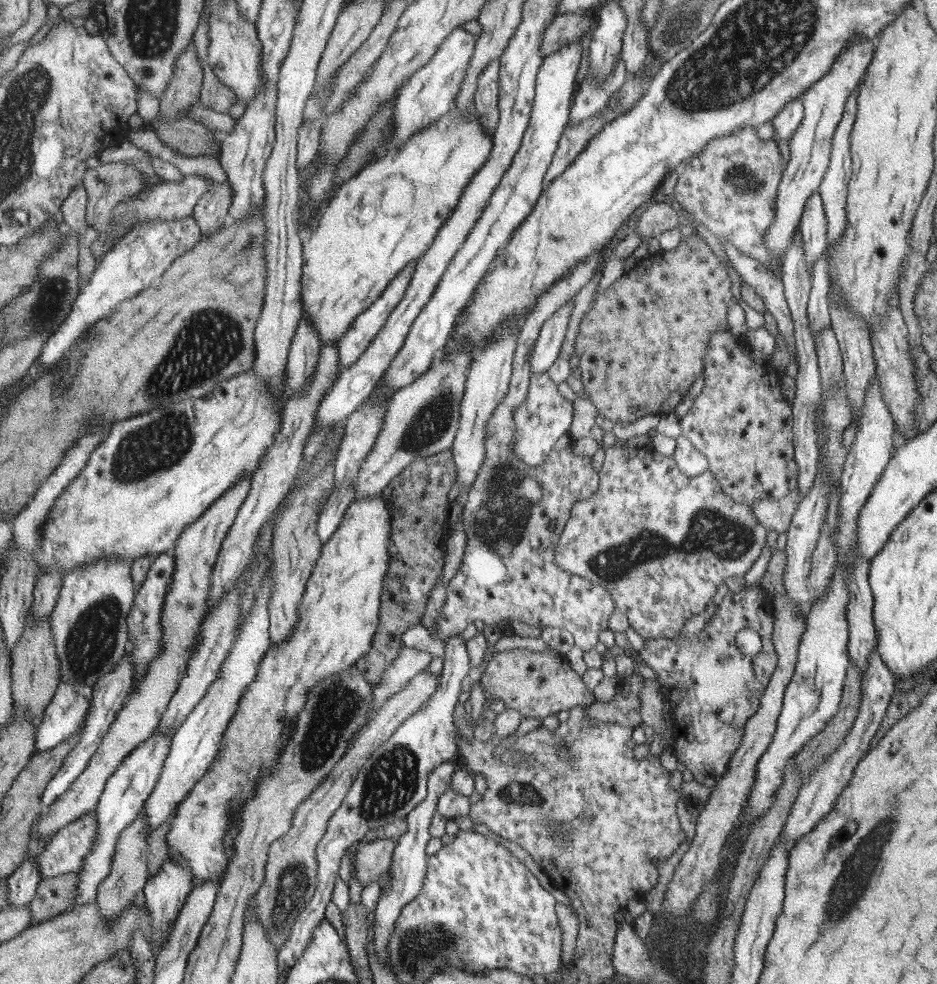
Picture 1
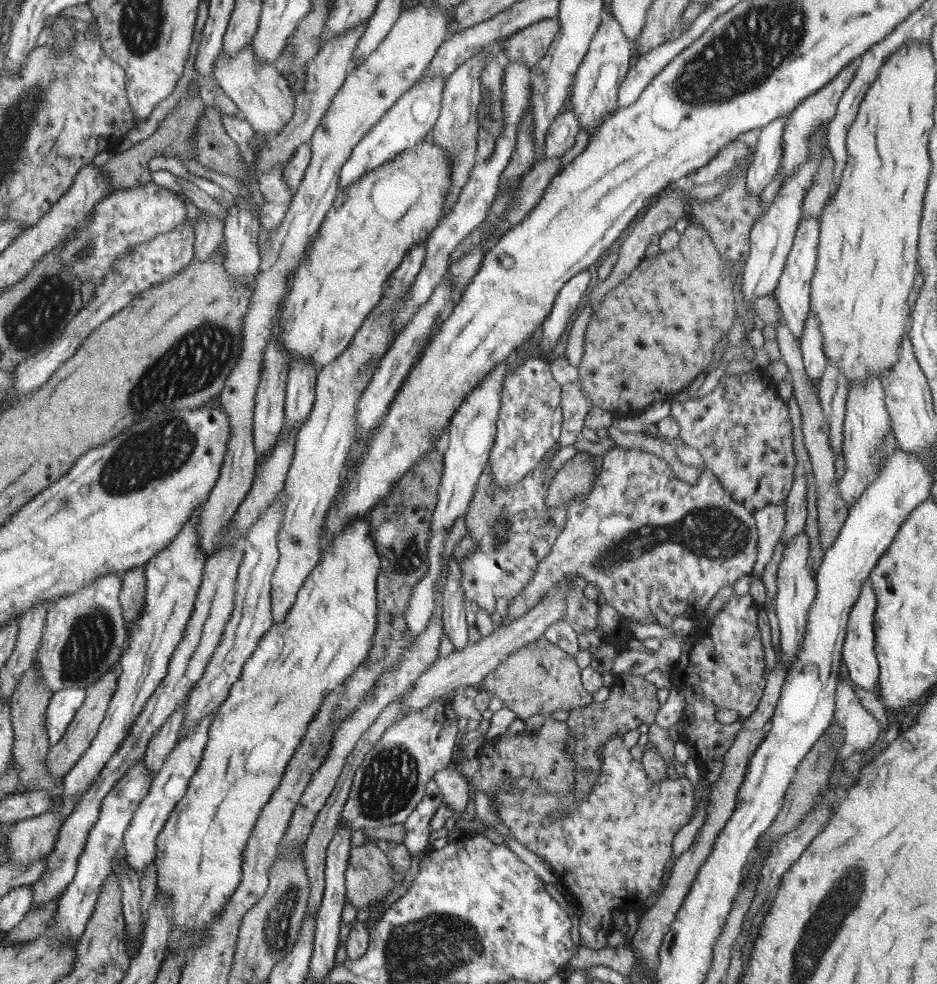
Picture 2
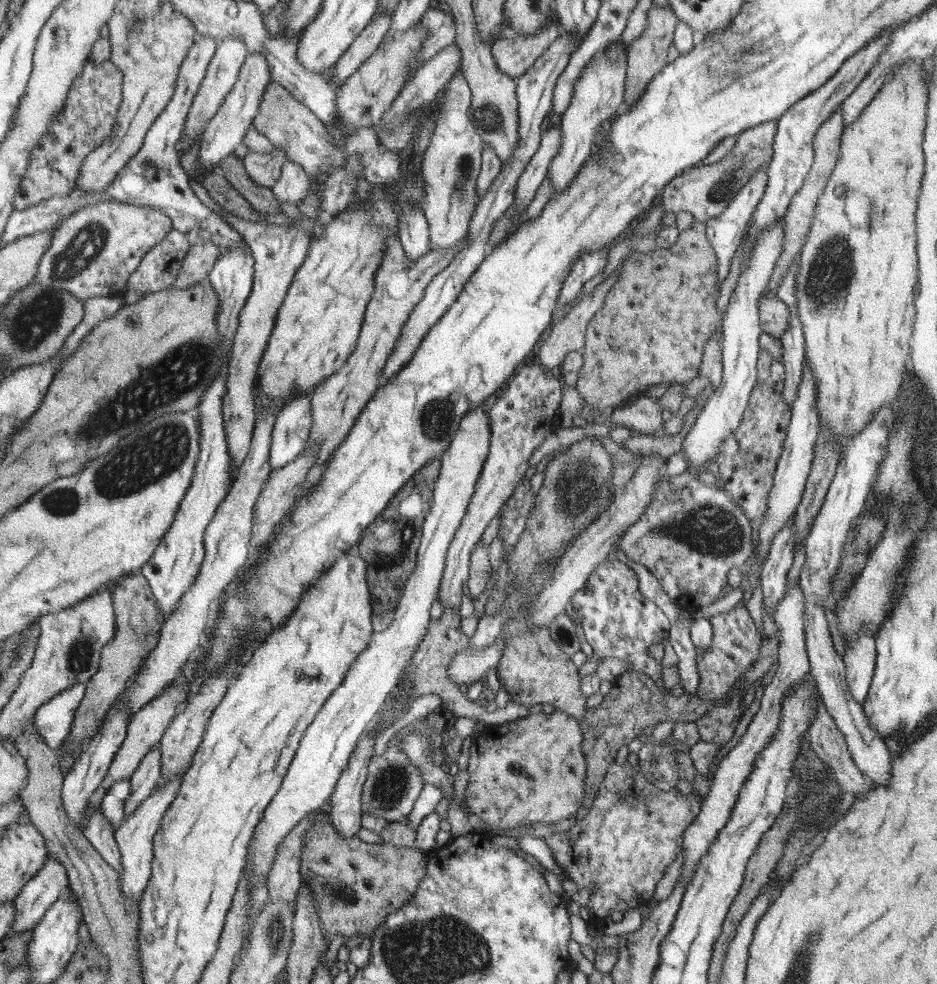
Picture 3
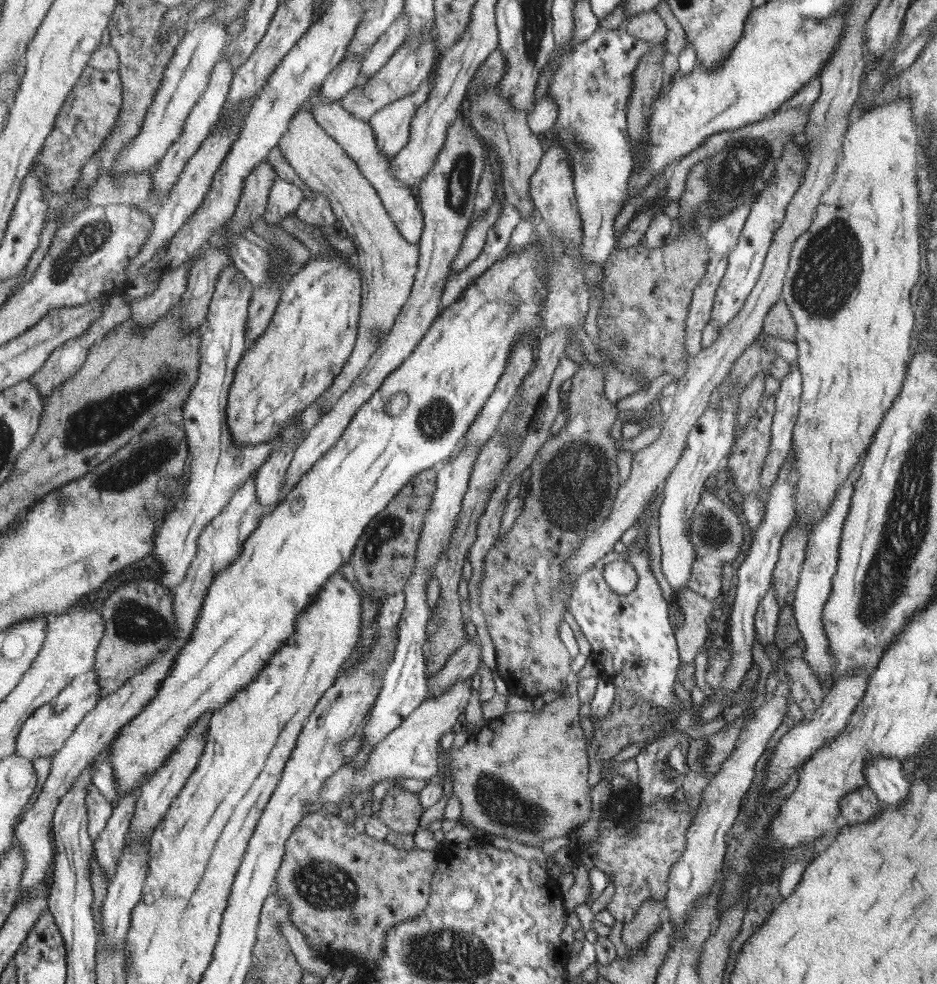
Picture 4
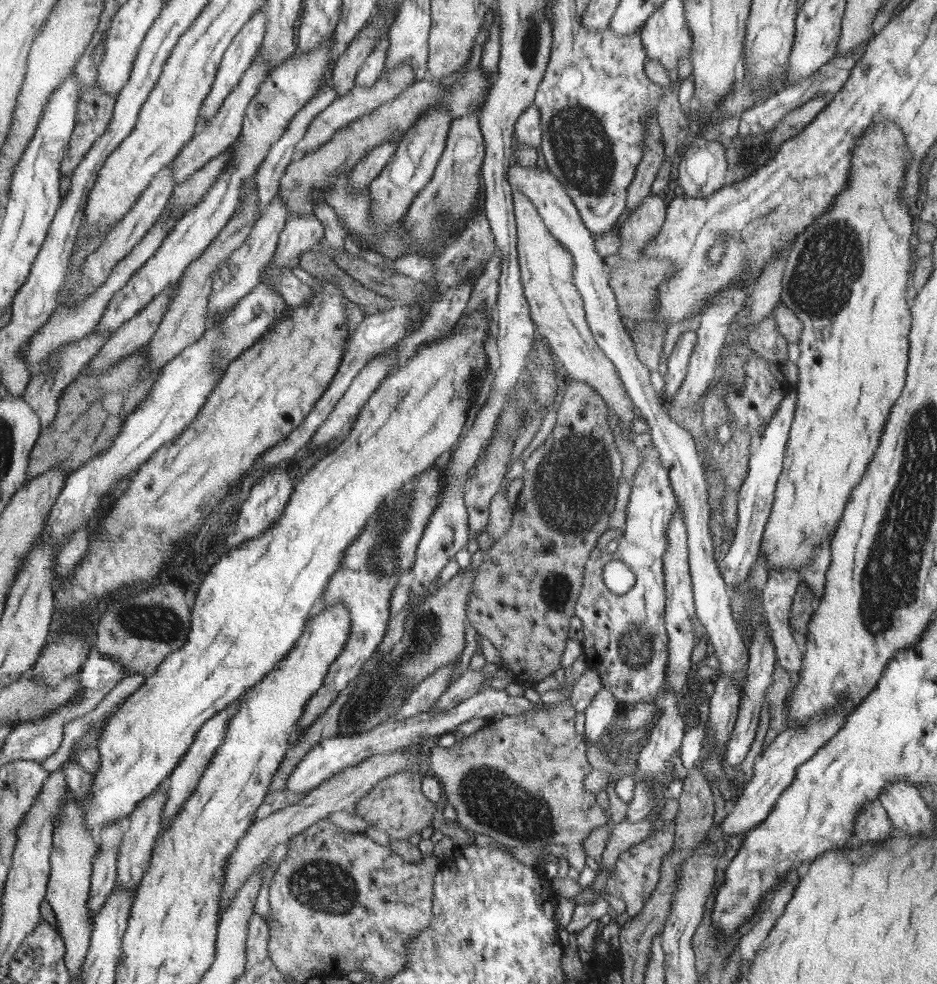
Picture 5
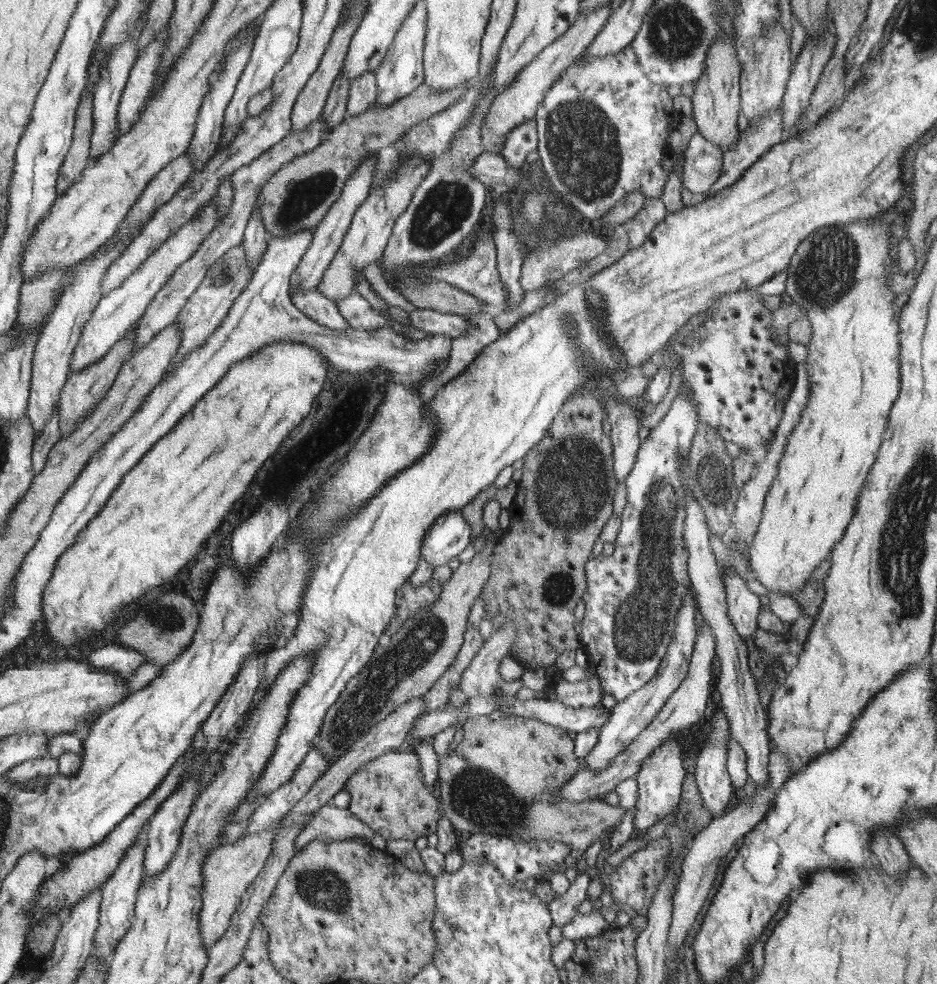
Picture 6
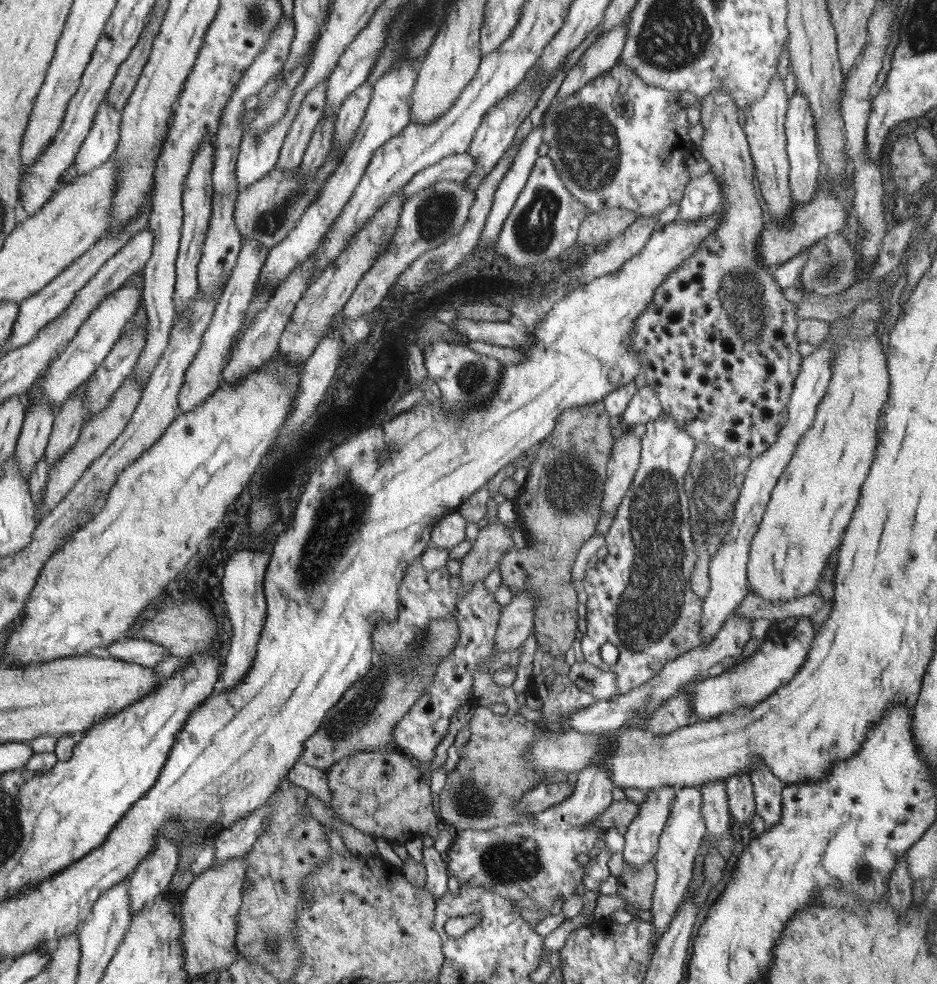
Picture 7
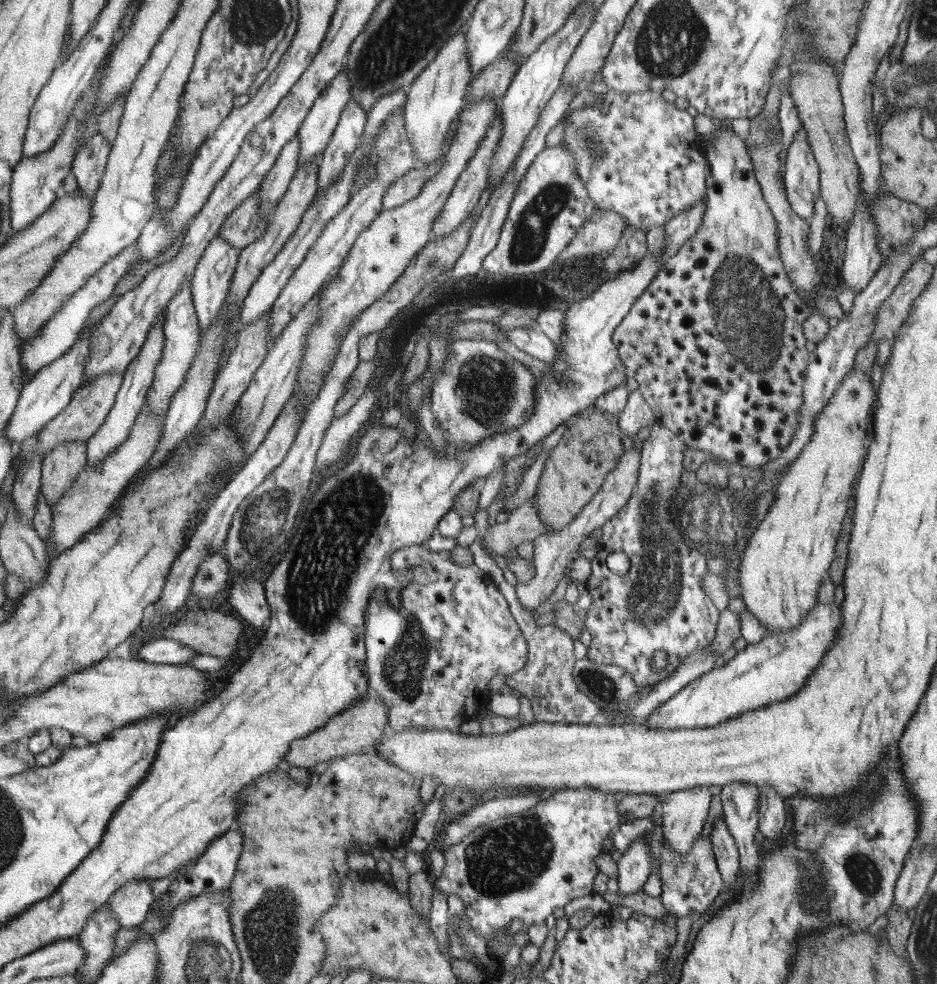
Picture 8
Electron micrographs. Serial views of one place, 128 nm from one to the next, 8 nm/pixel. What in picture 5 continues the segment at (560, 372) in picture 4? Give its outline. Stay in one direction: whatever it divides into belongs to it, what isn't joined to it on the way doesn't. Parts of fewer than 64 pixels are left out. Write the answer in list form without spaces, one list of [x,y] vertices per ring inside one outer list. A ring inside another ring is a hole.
[[[521,459],[515,461],[508,472],[505,474],[505,489],[499,489],[490,503],[490,514],[486,532],[491,534],[494,540],[498,540],[510,528],[513,519],[513,509],[510,502],[506,499],[506,485],[517,478],[523,478],[524,463]]]

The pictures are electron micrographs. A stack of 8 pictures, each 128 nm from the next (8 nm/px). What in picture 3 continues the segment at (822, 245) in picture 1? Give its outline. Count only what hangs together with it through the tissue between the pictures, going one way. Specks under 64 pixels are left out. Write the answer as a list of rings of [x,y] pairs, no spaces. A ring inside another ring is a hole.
[[[793,260],[787,273],[784,275],[780,286],[775,292],[788,306],[791,312],[791,325],[780,337],[783,342],[783,365],[785,377],[780,384],[779,391],[784,395],[787,404],[792,404],[797,399],[798,389],[802,382],[803,366],[805,360],[804,333],[800,319],[797,317],[795,284],[799,262]]]

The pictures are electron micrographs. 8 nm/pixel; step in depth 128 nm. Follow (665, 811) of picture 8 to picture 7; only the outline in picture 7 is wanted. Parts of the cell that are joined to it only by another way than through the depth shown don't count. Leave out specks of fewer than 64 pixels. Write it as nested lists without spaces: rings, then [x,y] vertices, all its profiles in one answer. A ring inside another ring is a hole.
[[[697,787],[678,789],[671,813],[659,837],[659,852],[655,854],[658,867],[658,880],[655,882],[655,892],[650,911],[653,914],[652,924],[655,926],[655,938],[651,942],[655,948],[658,938],[664,934],[672,922],[685,893],[692,882],[694,858],[700,853],[699,846],[707,834],[705,820],[701,811],[703,803],[702,791]]]

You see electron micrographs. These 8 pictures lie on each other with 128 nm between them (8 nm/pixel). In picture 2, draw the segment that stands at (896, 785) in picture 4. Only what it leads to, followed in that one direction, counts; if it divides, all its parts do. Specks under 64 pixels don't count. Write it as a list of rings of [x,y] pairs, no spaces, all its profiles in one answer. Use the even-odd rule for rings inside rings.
[[[871,376],[863,382],[850,384],[843,424],[844,476],[837,484],[841,500],[848,509],[862,496],[866,487],[872,484],[887,463],[890,456],[885,451],[885,442],[891,429],[891,418],[887,411],[885,390],[882,388],[880,377]],[[841,677],[837,678],[834,719],[843,728],[849,752],[868,752],[880,736],[878,720],[862,707],[854,690]]]

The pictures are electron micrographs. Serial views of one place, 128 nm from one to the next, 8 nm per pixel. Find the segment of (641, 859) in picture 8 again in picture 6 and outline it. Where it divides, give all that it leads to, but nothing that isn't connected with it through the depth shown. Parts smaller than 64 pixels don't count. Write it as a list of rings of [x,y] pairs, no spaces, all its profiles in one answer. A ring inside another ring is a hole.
[[[676,734],[667,738],[658,748],[655,748],[650,756],[641,763],[641,770],[636,775],[638,785],[638,802],[635,804],[635,817],[633,820],[634,833],[641,837],[648,828],[658,824],[668,814],[677,812],[681,804],[681,792],[683,792],[687,771],[683,767],[683,748],[679,745],[680,739]]]

